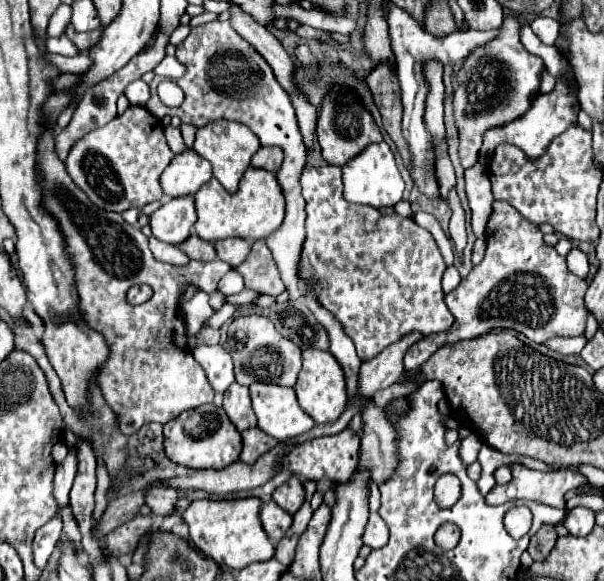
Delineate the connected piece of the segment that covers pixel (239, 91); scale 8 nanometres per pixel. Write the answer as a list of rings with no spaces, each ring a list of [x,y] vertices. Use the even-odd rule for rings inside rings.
[[[215,21],[193,27],[189,37],[181,45],[177,45],[177,59],[187,67],[187,75],[183,79],[177,79],[177,85],[185,93],[185,101],[179,107],[163,105],[157,97],[157,85],[163,79],[155,77],[153,83],[149,83],[151,97],[145,105],[149,113],[153,113],[157,119],[165,117],[167,113],[177,115],[183,123],[195,127],[203,127],[205,123],[217,119],[237,121],[247,125],[259,137],[261,145],[277,145],[285,151],[285,159],[275,173],[285,197],[285,221],[275,233],[265,237],[265,243],[271,249],[271,255],[279,267],[289,299],[295,301],[303,297],[299,263],[305,241],[305,201],[301,197],[299,177],[307,165],[307,157],[289,95],[275,81],[273,69],[267,65],[267,61],[259,57],[259,53],[231,27],[229,21]]]

